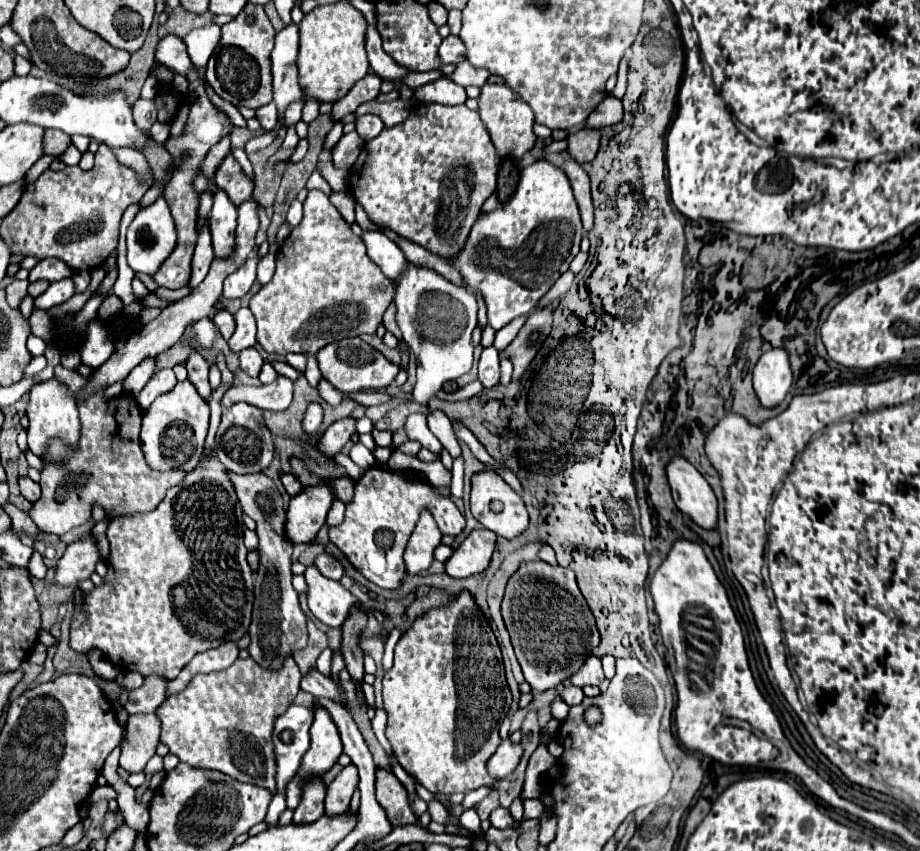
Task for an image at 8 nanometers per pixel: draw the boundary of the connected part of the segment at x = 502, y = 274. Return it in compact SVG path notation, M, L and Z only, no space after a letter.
M540 159L524 167L518 189L508 203L498 205L494 213L480 213L464 249L456 259L448 263L462 273L468 289L480 291L484 295L488 305L488 325L498 331L506 327L512 319L528 315L536 307L536 303L550 291L556 279L564 271L568 271L570 261L580 251L580 239L582 239L582 223L570 181L560 167L552 165L546 159Z

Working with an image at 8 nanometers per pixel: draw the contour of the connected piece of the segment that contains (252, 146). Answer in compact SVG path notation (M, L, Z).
M272 131L272 133L262 133L262 135L254 137L254 139L250 139L250 143L246 143L246 153L254 153L258 149L268 147L276 139L276 135L278 135L278 131Z

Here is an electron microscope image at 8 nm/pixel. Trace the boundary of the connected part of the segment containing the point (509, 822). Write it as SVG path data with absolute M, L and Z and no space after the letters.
M496 807L492 813L490 813L490 825L496 827L496 829L508 829L514 825L514 819L510 817L510 811L504 809L504 807Z

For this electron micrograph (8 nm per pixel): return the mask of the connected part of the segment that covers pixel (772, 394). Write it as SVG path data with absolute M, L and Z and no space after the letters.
M784 349L766 351L754 367L754 391L762 407L772 409L782 403L792 385L792 369Z

